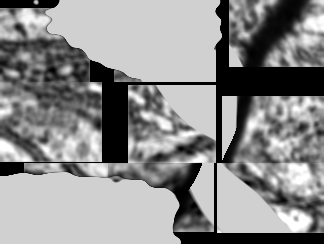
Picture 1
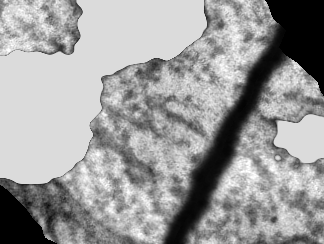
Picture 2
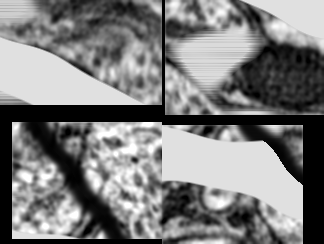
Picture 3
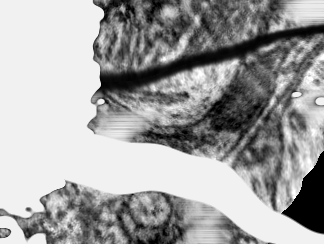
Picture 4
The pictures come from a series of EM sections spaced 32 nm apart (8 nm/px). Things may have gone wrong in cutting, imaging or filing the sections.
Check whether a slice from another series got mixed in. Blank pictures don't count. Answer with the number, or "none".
2

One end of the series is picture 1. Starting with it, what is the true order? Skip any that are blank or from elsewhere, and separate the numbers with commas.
1, 4, 3

